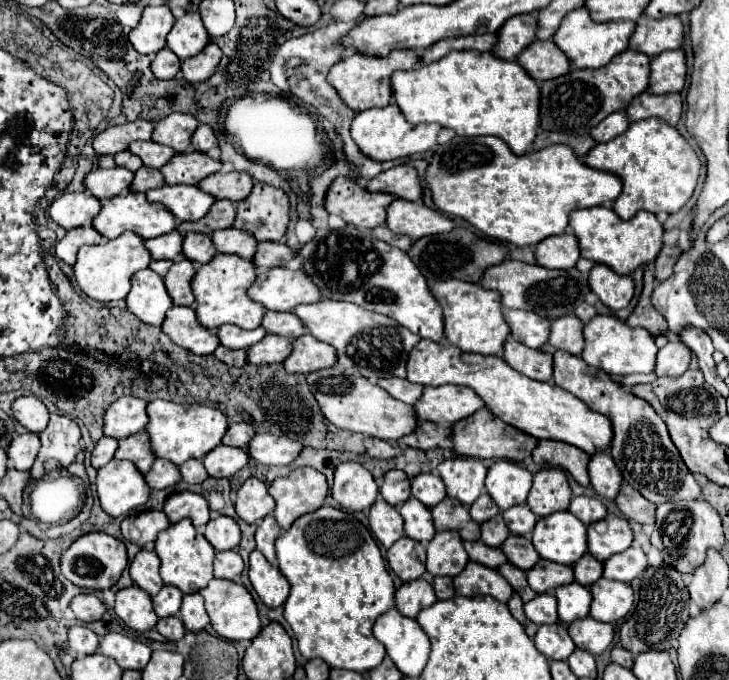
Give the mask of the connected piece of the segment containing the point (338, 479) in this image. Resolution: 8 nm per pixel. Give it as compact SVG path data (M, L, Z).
M341 462L335 468L335 484L331 488L333 498L343 510L359 512L369 508L377 498L377 484L369 470L357 462Z

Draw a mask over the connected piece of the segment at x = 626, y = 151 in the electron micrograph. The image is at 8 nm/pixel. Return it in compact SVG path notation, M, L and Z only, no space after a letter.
M659 118L633 122L621 136L597 144L583 158L583 162L589 168L611 172L621 178L623 192L613 202L613 210L623 220L633 218L639 210L651 214L673 214L681 210L685 202L691 198L701 172L701 162L693 148L687 144L687 140L673 126Z

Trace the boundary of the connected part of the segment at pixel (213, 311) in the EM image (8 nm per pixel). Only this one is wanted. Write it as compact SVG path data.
M215 254L211 262L197 268L191 288L195 296L195 314L197 322L207 328L219 328L221 324L235 324L245 330L253 330L261 324L265 308L259 302L251 302L247 296L247 288L255 280L255 264L251 260L243 260L233 254Z

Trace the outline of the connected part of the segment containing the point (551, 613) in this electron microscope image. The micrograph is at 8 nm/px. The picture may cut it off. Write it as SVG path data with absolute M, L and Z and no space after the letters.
M537 594L531 602L525 604L525 616L535 622L537 626L541 624L555 624L557 618L557 600L553 594Z

